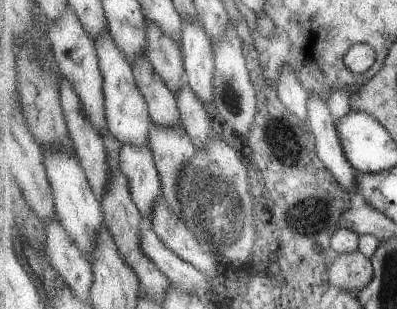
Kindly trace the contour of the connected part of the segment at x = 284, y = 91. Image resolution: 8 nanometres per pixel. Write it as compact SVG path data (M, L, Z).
M286 67L279 78L277 90L280 100L287 109L301 121L308 122L308 100L310 93L305 90L292 67Z

